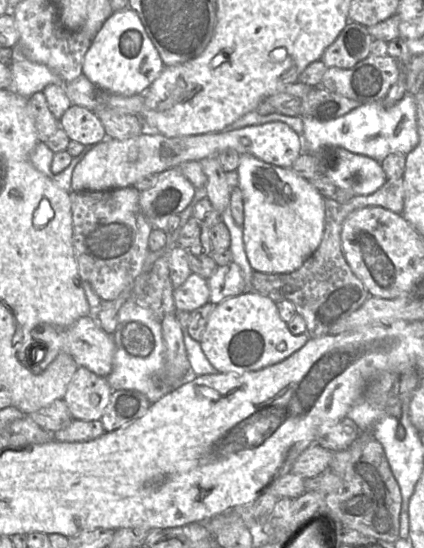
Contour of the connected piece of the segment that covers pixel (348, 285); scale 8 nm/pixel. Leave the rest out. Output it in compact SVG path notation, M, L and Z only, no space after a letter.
M403 178L387 179L386 182L374 193L366 196L354 196L348 203L339 203L331 198L324 198L325 228L322 241L316 251L302 264L300 268L290 273L264 273L253 272L253 291L267 296L275 302L289 300L294 306L296 313L301 315L306 322L306 333L310 338L320 337L328 333L329 329L339 320L347 317L370 297L364 283L354 274L348 265L343 253L341 243L341 231L344 220L353 211L364 207L378 206L394 213L403 212L405 200L405 188Z

